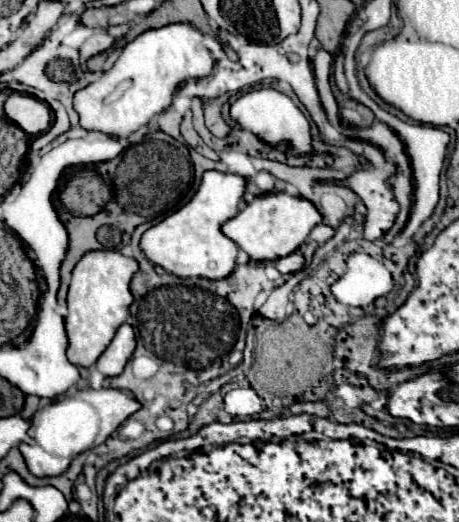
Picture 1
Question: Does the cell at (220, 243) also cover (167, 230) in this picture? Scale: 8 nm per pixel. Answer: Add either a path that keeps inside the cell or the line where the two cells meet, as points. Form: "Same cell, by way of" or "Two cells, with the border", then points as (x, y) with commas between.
Same cell, by way of (193, 239)

